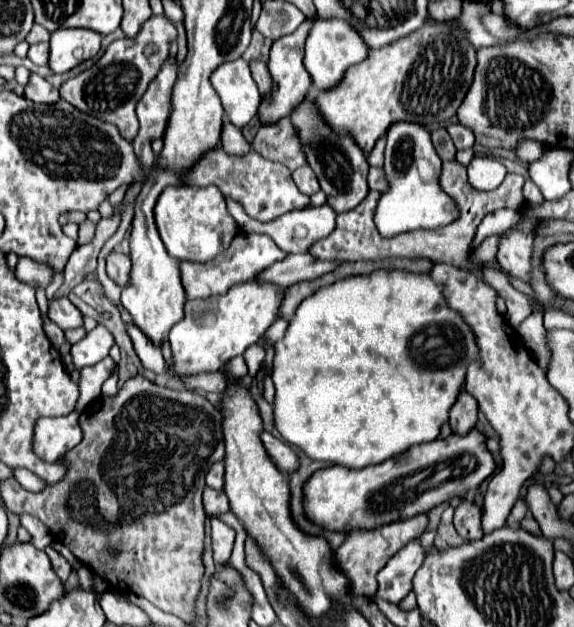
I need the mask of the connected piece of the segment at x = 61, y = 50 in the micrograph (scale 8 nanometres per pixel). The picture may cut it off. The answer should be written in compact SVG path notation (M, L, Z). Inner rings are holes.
M61 28L51 34L49 68L57 74L93 58L101 50L101 34L93 30Z

